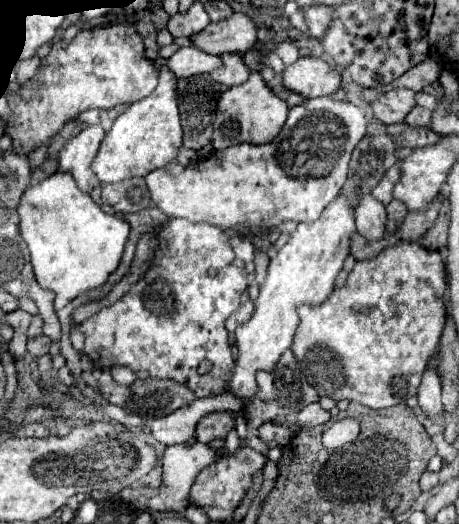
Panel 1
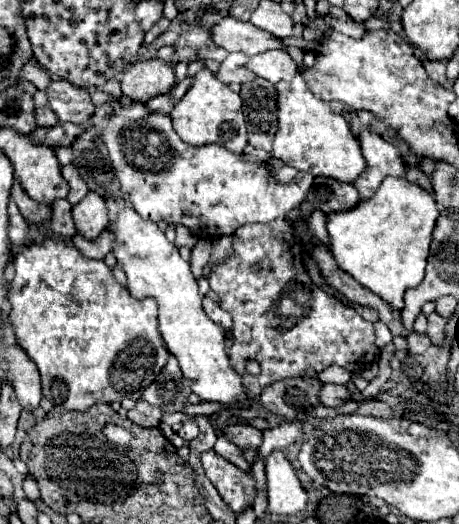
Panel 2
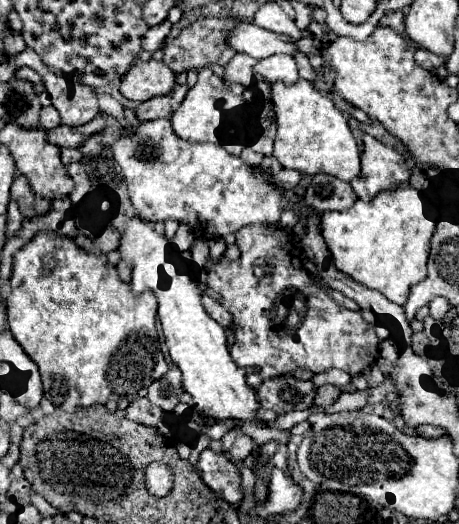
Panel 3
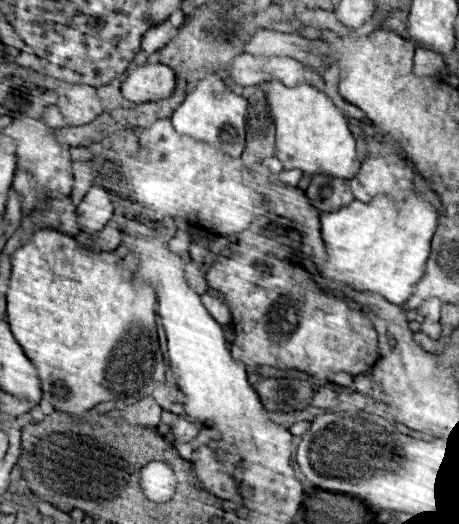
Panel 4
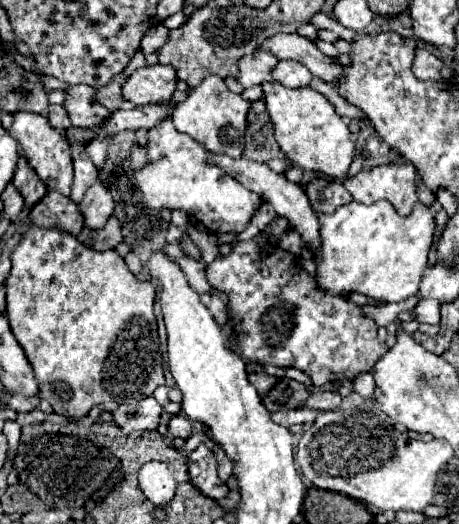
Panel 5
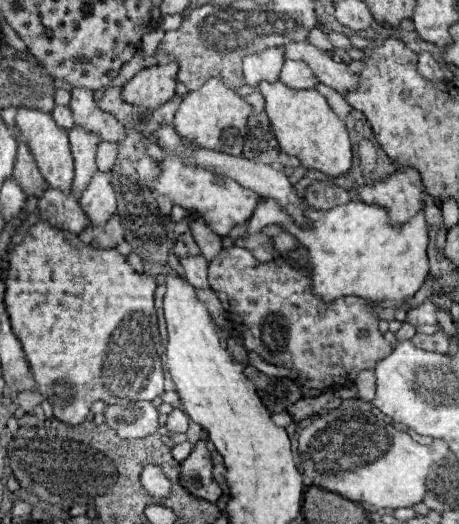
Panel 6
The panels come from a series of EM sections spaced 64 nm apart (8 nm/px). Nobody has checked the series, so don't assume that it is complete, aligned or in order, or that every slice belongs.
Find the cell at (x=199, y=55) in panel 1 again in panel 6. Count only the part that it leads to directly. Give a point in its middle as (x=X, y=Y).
(x=297, y=75)

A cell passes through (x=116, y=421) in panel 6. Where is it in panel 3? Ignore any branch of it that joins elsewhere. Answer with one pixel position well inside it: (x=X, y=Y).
(x=142, y=412)

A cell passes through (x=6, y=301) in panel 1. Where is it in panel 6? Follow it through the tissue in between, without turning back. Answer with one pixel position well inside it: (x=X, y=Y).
(x=426, y=315)

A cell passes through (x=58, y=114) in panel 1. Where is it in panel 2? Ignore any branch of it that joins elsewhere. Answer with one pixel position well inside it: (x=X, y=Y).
(x=380, y=75)

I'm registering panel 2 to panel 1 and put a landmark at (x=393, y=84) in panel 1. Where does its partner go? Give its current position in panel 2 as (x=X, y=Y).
(x=65, y=84)

